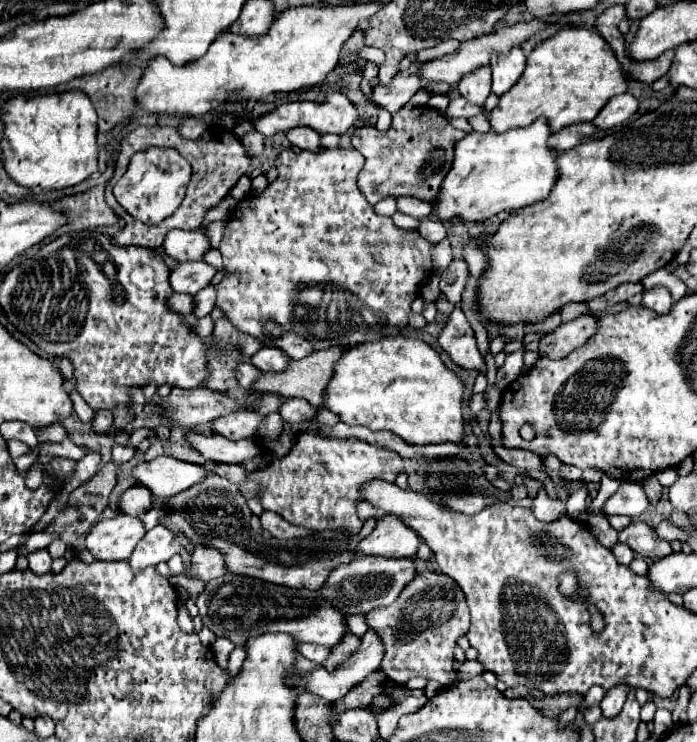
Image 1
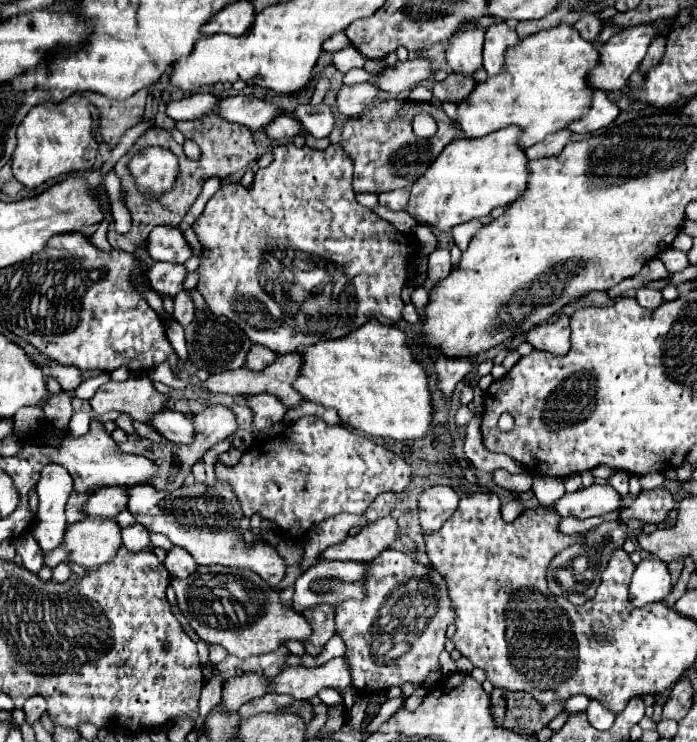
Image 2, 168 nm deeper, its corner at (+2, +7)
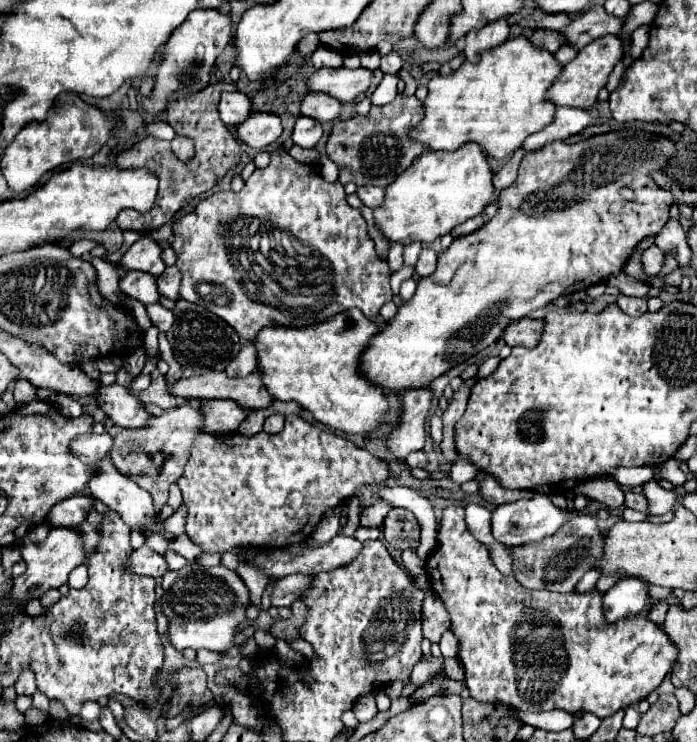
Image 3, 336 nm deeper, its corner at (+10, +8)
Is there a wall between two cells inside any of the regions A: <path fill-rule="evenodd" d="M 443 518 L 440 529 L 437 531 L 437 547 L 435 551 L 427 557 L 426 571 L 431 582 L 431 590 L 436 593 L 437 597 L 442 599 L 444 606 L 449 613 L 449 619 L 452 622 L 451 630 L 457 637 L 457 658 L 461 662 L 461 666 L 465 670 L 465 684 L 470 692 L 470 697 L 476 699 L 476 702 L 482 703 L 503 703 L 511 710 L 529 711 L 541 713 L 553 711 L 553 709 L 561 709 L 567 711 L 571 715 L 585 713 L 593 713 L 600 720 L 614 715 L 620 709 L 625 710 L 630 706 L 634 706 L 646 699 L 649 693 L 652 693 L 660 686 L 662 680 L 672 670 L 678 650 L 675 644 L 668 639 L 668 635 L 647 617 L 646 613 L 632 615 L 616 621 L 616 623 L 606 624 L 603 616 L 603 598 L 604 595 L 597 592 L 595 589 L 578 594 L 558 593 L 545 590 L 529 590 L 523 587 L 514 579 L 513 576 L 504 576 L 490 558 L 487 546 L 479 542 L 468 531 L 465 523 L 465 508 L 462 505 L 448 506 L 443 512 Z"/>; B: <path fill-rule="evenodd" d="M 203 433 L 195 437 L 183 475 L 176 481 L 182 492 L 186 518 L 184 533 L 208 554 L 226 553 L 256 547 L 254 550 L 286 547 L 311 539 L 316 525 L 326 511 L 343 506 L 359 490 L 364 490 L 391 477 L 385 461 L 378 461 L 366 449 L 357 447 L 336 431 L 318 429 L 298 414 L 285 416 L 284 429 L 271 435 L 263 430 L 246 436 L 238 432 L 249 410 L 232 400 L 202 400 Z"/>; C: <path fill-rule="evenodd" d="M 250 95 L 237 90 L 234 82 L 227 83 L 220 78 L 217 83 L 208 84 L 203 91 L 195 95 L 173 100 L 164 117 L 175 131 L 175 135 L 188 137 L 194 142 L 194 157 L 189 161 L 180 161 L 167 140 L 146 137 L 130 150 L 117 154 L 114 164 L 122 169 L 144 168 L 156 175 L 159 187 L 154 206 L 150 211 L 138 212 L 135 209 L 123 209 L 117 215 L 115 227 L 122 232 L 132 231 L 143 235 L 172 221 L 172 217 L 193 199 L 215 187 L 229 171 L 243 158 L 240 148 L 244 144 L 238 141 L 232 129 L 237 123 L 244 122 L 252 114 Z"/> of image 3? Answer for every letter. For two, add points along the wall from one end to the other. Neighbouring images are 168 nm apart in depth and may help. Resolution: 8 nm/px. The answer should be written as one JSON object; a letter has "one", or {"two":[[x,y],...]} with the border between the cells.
{"A":"one","B":{"two":[[236,430],[217,435],[203,432]]},"C":{"two":[[237,90],[224,91],[219,96],[217,103],[219,118],[231,129]]}}

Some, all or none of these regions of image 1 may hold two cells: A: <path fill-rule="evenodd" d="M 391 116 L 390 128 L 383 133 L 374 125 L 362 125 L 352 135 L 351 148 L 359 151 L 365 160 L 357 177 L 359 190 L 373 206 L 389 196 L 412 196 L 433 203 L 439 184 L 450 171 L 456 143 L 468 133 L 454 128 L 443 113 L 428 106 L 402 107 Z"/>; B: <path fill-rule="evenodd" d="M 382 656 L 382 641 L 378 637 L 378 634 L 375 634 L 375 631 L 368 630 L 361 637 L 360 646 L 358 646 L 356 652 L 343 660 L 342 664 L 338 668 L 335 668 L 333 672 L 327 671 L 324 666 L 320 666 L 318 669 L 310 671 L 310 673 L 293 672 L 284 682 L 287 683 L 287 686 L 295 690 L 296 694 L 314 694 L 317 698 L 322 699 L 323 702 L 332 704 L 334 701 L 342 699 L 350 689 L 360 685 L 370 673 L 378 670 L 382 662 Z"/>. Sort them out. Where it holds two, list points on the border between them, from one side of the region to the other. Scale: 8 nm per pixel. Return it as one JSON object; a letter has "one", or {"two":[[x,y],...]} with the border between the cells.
{"A":"one","B":"one"}

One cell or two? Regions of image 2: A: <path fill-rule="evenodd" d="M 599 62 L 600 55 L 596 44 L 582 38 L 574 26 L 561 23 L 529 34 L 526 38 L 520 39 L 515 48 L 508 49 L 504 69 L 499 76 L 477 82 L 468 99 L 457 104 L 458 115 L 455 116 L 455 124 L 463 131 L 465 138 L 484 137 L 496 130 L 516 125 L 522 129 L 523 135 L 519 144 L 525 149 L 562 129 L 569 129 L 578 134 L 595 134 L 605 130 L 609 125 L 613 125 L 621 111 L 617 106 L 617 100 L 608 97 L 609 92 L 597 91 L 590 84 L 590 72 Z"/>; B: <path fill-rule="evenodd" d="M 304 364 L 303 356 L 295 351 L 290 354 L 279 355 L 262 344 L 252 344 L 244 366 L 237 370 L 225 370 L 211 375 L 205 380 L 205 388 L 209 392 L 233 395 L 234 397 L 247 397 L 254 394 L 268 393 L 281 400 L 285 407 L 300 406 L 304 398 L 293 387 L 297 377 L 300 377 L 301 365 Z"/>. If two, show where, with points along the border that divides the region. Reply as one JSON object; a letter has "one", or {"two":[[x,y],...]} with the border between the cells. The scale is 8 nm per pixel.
{"A":{"two":[[596,90],[591,96],[591,105],[588,111],[573,121],[568,128]]},"B":{"two":[[278,354],[273,362],[262,369],[252,370],[244,365]]}}

